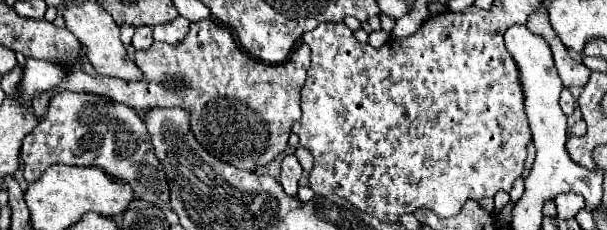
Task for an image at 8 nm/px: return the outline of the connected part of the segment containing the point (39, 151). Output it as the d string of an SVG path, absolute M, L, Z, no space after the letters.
M61 92L57 94L51 104L49 104L49 114L47 118L23 140L23 150L21 150L21 160L23 160L23 172L25 180L33 184L35 180L41 178L43 170L47 170L53 164L71 164L71 166L99 166L107 170L117 180L129 182L135 190L135 198L163 204L169 200L169 186L165 180L165 174L161 170L159 160L153 154L153 144L149 138L149 132L145 124L139 120L133 108L127 108L125 104L117 104L113 100L107 100L103 96L91 96L87 92Z

